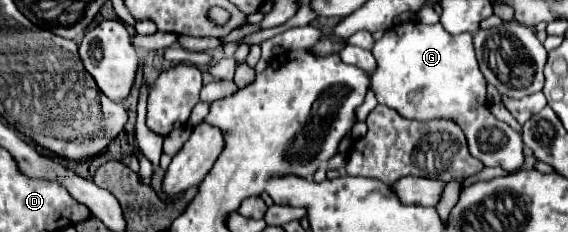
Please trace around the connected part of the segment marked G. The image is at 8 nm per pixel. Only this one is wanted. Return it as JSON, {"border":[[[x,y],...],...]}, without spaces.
{"border":[[[407,21],[407,23],[397,23],[389,27],[385,35],[379,41],[375,41],[371,53],[377,61],[377,67],[371,73],[371,91],[375,93],[381,105],[395,109],[405,119],[417,119],[417,121],[451,119],[463,129],[467,143],[469,143],[469,153],[475,159],[479,159],[485,167],[501,167],[509,173],[515,169],[521,169],[523,165],[521,133],[513,131],[509,125],[495,119],[495,115],[489,111],[489,103],[485,101],[487,81],[483,79],[475,63],[475,51],[471,47],[471,33],[449,35],[441,23],[425,25],[421,21]]]}

